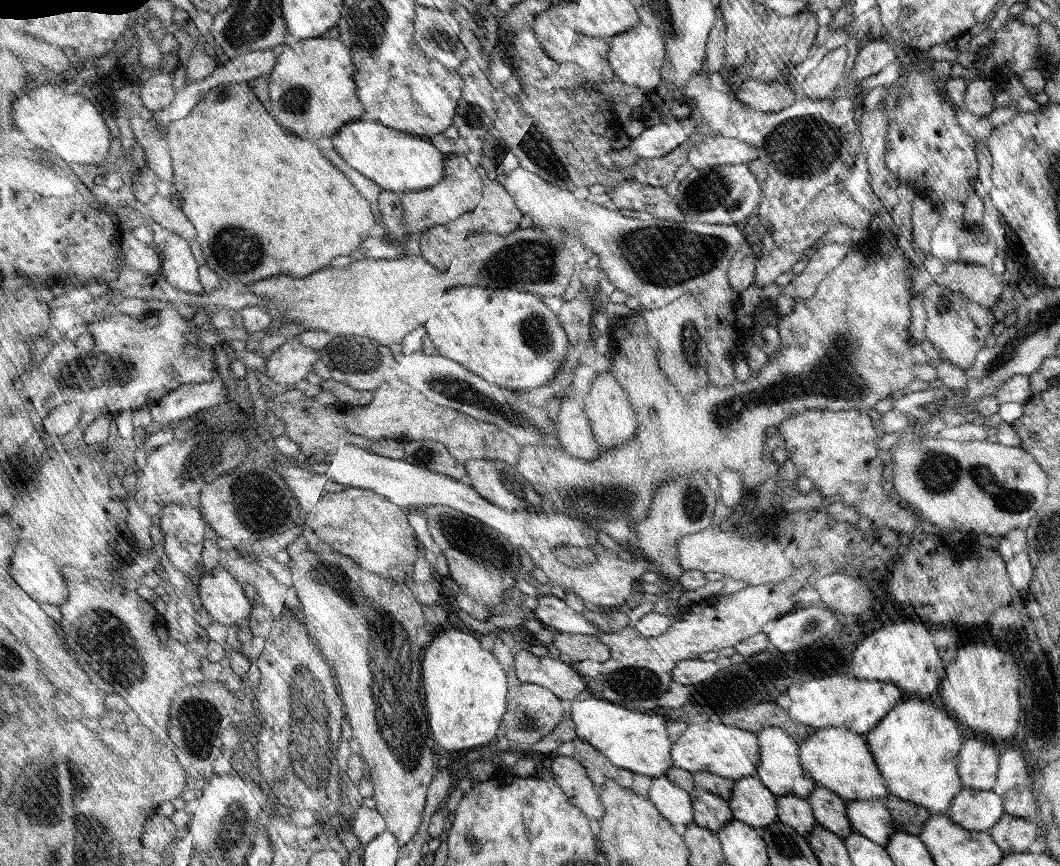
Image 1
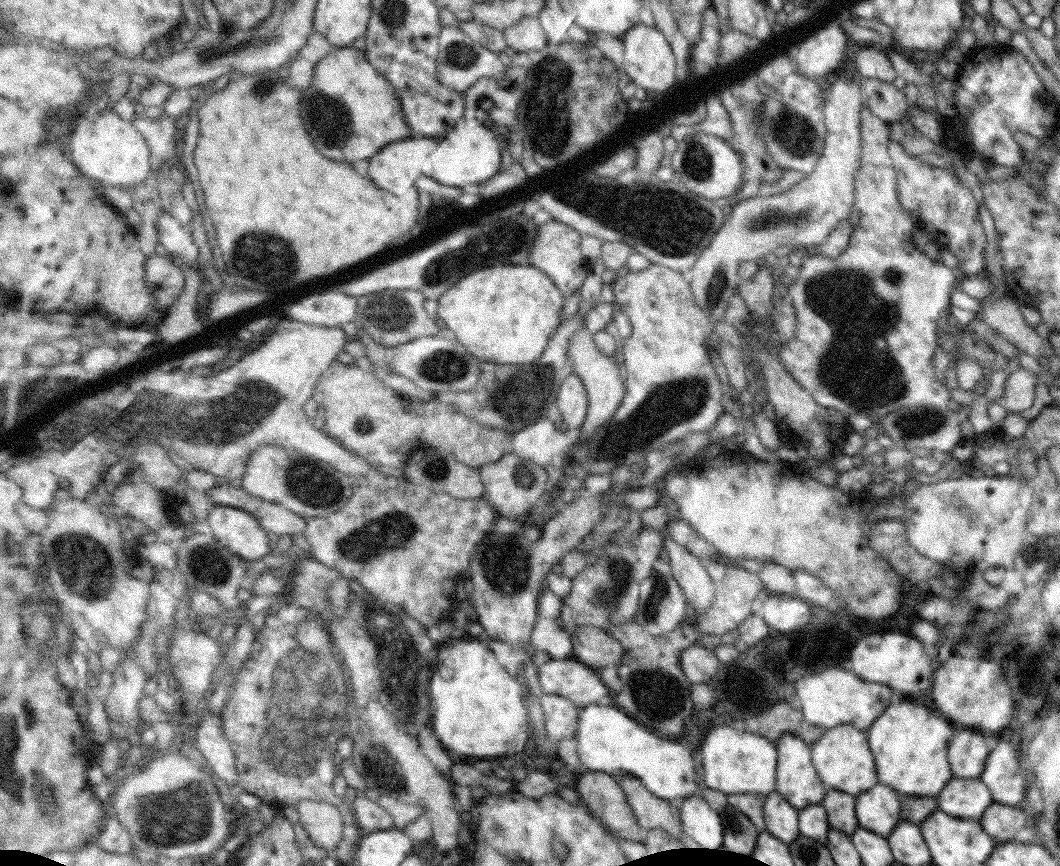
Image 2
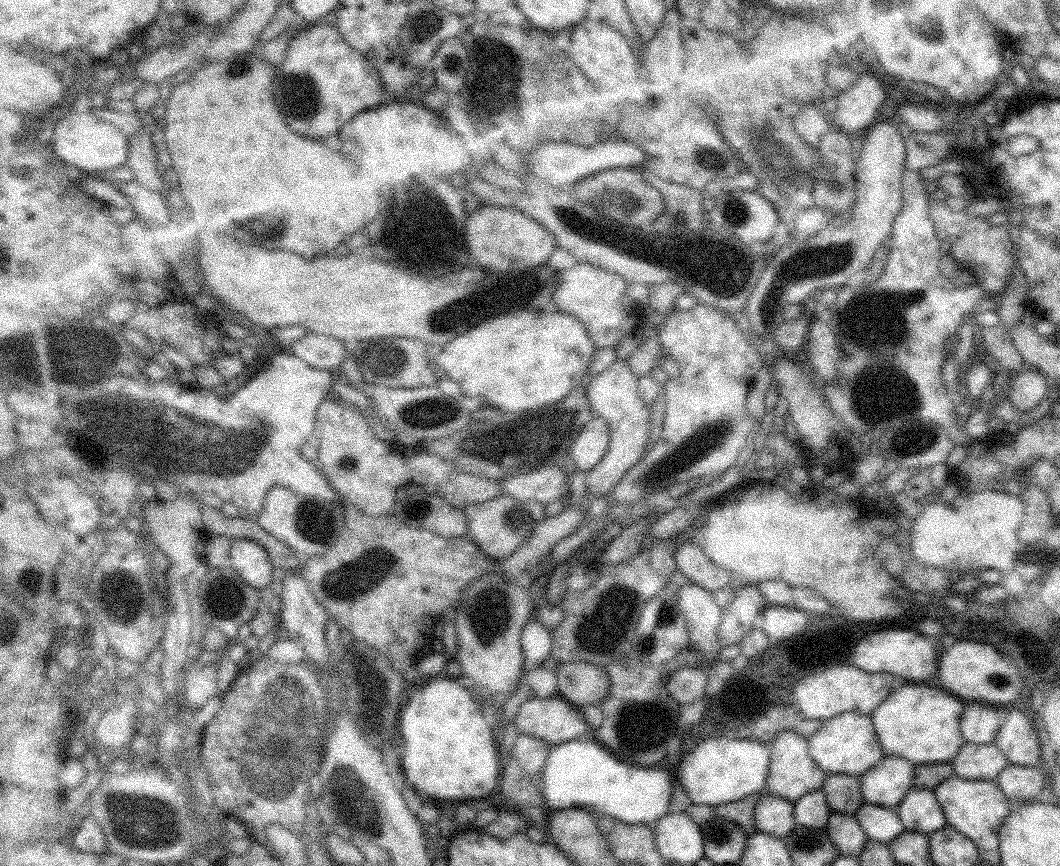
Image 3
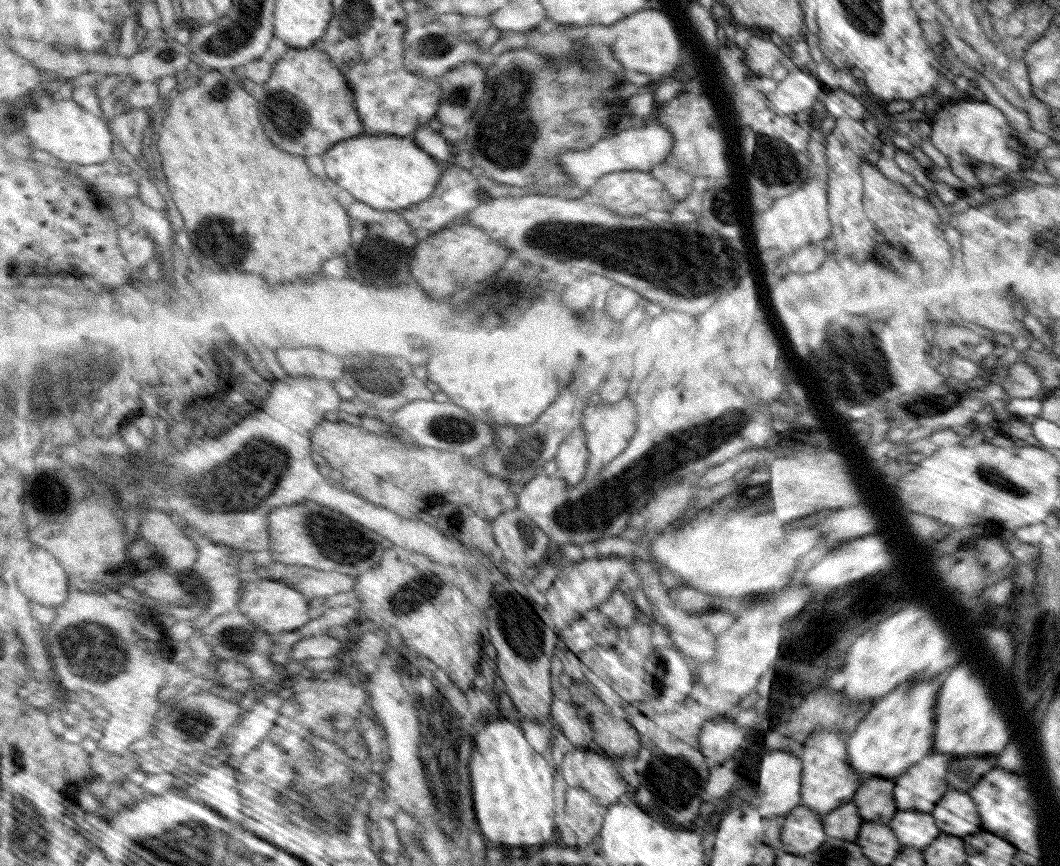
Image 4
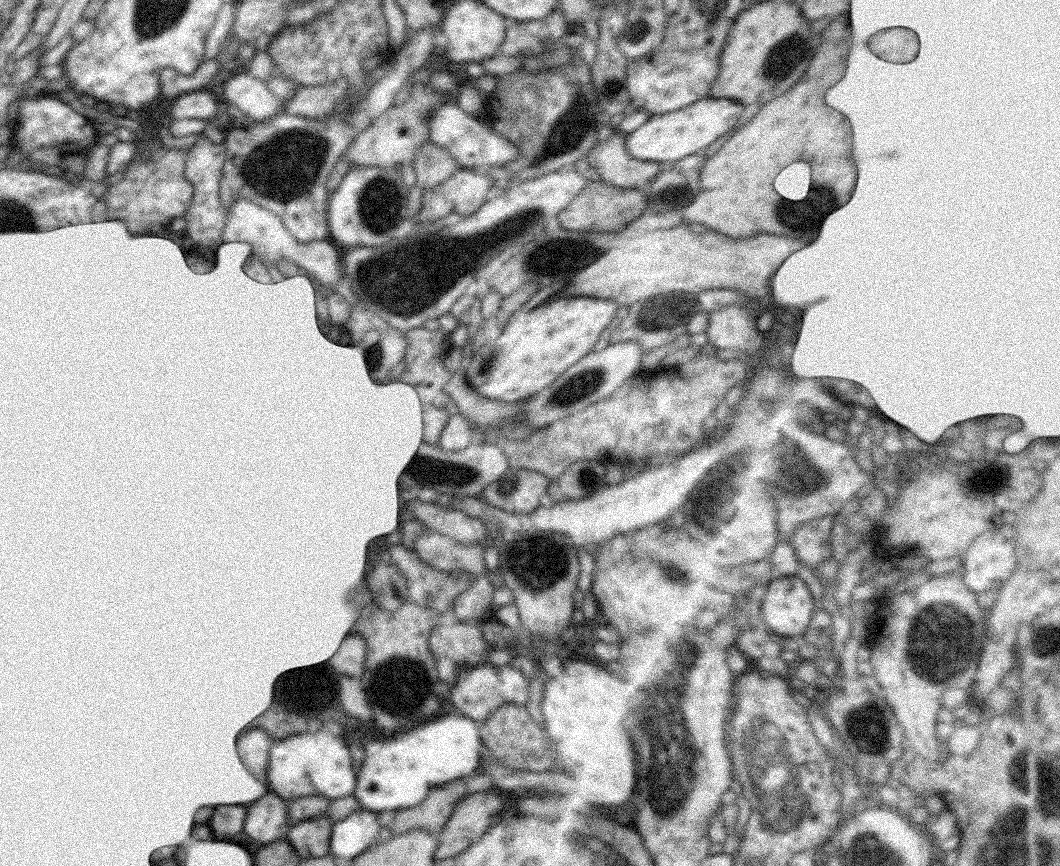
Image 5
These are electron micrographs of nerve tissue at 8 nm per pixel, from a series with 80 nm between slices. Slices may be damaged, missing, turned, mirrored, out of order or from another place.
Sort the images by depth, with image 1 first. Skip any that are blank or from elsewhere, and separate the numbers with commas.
1, 5, 4, 2, 3

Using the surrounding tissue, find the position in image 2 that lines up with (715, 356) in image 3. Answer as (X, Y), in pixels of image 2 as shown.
(668, 314)

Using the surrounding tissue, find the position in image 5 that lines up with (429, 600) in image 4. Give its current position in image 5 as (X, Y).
(641, 569)

